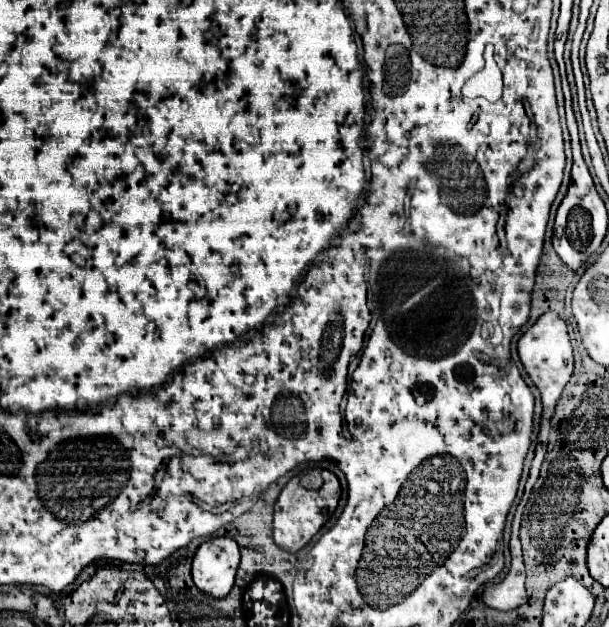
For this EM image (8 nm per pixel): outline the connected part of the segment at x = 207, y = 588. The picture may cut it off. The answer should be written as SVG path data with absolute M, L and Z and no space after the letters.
M210 539L204 541L194 555L192 579L202 593L222 599L234 587L238 565L240 551L234 539Z

